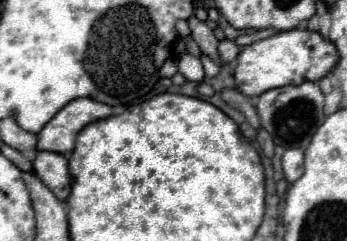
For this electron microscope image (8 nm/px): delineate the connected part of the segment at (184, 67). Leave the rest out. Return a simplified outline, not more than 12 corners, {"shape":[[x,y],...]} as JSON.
{"shape":[[182,54],[178,60],[180,74],[190,82],[204,80],[200,58]]}

